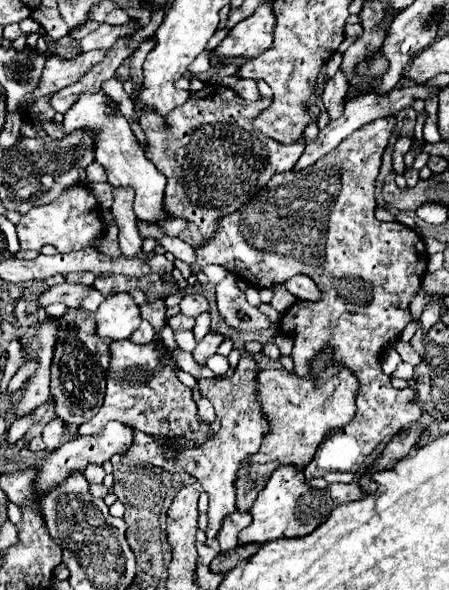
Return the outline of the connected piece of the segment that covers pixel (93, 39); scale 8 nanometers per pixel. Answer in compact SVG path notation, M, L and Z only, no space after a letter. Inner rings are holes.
M129 20L123 26L107 26L107 24L103 24L95 32L91 32L83 40L79 40L77 46L79 46L81 52L89 52L89 50L109 50L119 36L133 34L137 30L139 30L139 24L135 20Z

